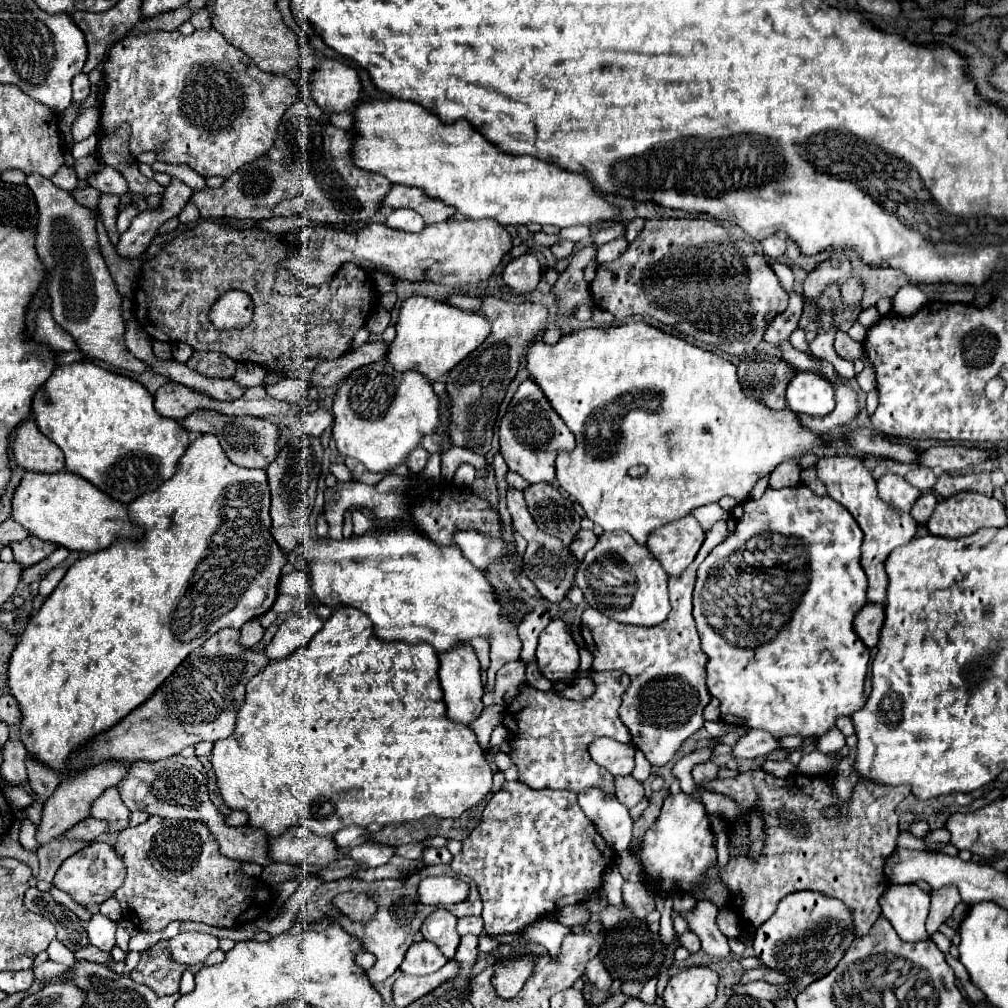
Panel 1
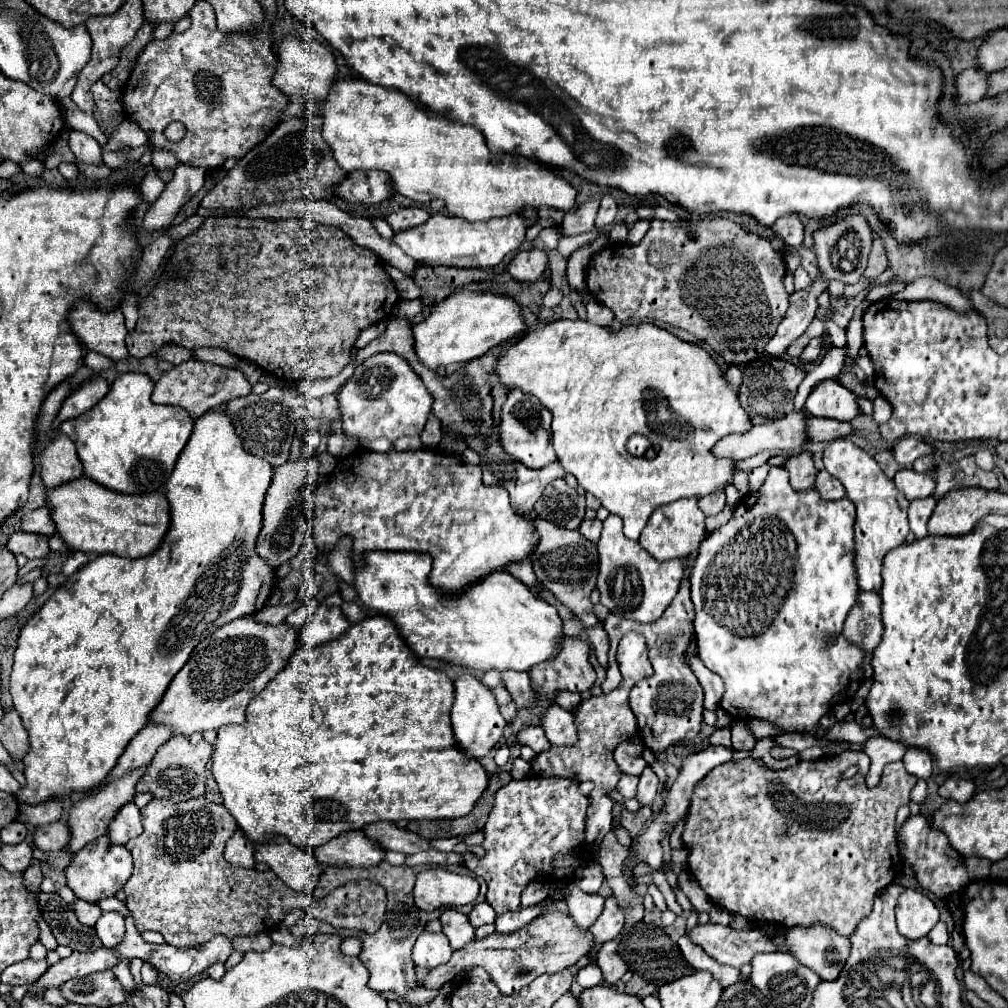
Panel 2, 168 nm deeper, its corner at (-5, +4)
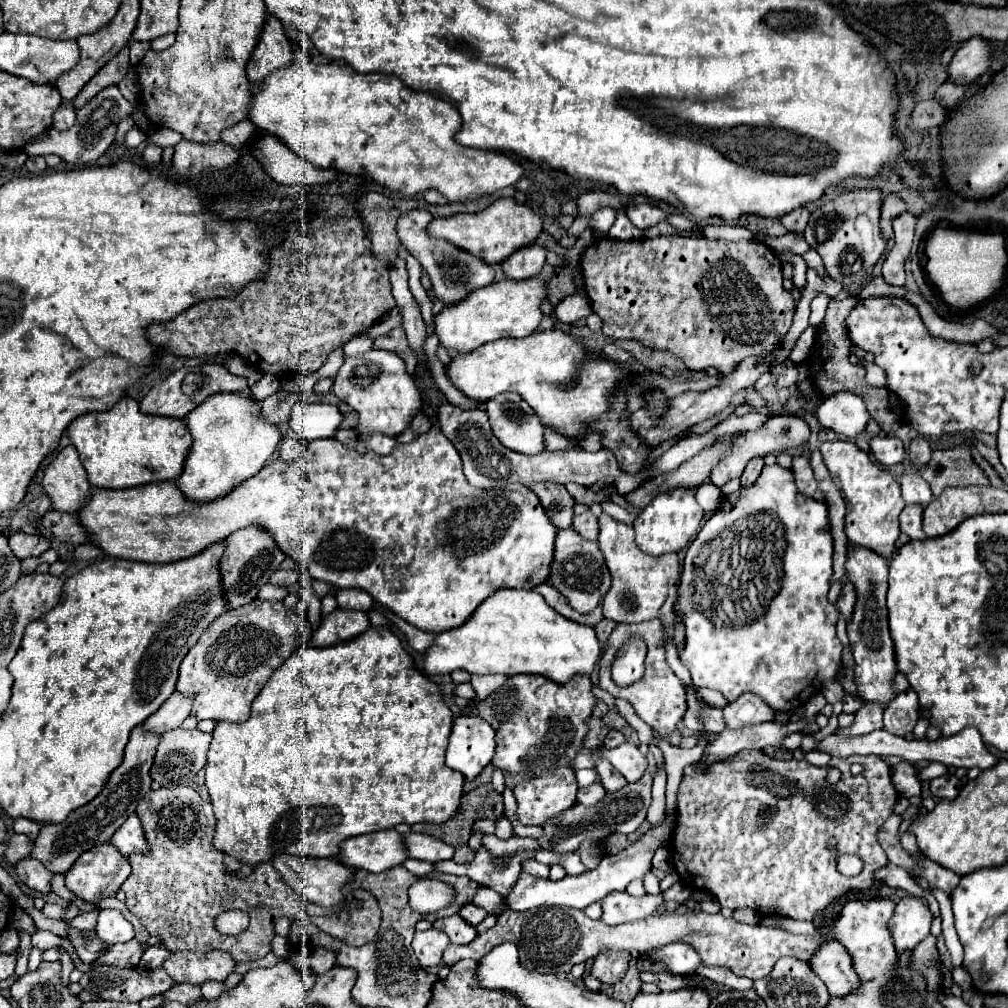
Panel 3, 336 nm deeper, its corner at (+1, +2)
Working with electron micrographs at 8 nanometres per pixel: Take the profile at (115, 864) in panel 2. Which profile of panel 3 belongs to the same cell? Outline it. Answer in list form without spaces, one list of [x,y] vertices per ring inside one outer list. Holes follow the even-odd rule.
[[[102,843],[76,859],[76,863],[66,873],[66,887],[76,897],[94,905],[98,899],[116,895],[116,891],[122,887],[122,883],[128,879],[128,875],[130,875],[128,859],[120,851],[116,851],[116,847],[112,847],[110,843]]]

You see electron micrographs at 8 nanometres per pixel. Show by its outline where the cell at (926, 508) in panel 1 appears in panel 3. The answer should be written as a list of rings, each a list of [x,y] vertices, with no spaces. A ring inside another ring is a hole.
[[[906,505],[904,511],[900,513],[900,529],[910,537],[910,539],[924,539],[922,531],[922,511],[924,507],[920,505]]]

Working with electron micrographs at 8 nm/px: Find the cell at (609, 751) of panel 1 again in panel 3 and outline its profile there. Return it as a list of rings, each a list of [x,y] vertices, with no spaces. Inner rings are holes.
[[[622,743],[614,749],[604,749],[604,757],[610,759],[610,763],[626,777],[628,783],[638,781],[648,767],[646,757],[632,743]]]

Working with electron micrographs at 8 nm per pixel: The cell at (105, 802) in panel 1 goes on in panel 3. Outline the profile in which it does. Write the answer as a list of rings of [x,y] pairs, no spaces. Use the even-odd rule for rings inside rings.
[[[130,815],[120,825],[120,829],[112,835],[110,843],[122,855],[128,855],[128,853],[144,853],[148,849],[146,839],[144,839],[144,831],[142,831],[142,823],[140,823],[140,819],[136,815]]]

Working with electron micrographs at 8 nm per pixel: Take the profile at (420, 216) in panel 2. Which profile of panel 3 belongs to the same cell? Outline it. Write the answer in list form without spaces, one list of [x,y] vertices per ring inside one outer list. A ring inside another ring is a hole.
[[[408,211],[408,213],[402,213],[398,217],[398,221],[396,221],[396,235],[400,237],[400,243],[428,271],[428,275],[432,279],[432,289],[440,297],[440,301],[444,305],[456,303],[456,301],[464,299],[464,295],[468,295],[468,291],[474,291],[474,289],[490,285],[492,279],[494,279],[494,269],[490,265],[486,265],[484,261],[468,255],[466,251],[460,251],[460,249],[452,247],[450,243],[444,243],[442,239],[436,241],[430,235],[424,235],[426,225],[430,221],[432,221],[432,215],[428,211]]]

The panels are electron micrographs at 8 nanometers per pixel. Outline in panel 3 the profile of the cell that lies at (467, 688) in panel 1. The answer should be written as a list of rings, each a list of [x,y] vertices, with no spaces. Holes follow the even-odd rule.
[[[462,713],[452,725],[446,765],[472,781],[492,761],[494,747],[494,729],[482,717]]]

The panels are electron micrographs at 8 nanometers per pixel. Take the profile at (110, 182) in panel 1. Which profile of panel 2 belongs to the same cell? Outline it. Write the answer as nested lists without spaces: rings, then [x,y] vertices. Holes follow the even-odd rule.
[[[70,131],[70,137],[68,137],[68,145],[70,145],[70,151],[76,155],[76,159],[80,161],[86,161],[86,163],[100,163],[102,161],[102,151],[100,151],[100,145],[96,143],[94,137],[82,133],[82,131]]]

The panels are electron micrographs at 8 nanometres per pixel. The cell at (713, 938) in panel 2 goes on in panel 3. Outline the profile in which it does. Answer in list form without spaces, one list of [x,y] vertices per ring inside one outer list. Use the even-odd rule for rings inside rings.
[[[544,905],[544,907],[532,907],[528,911],[512,911],[512,915],[500,917],[492,929],[478,935],[468,945],[460,945],[460,947],[450,945],[444,951],[444,965],[452,967],[456,961],[462,961],[462,959],[480,961],[498,943],[514,943],[520,953],[520,963],[526,969],[532,969],[538,973],[568,973],[576,963],[582,963],[606,951],[644,953],[676,941],[692,945],[700,953],[706,965],[726,967],[726,969],[732,969],[736,975],[742,975],[748,979],[766,977],[772,971],[774,963],[786,955],[808,961],[814,955],[816,945],[822,943],[820,937],[790,935],[790,933],[784,933],[782,929],[766,927],[766,925],[744,925],[734,921],[732,917],[726,919],[720,913],[708,915],[702,911],[688,911],[684,915],[680,913],[650,915],[648,919],[640,919],[634,923],[608,927],[602,921],[588,919],[580,909]]]

